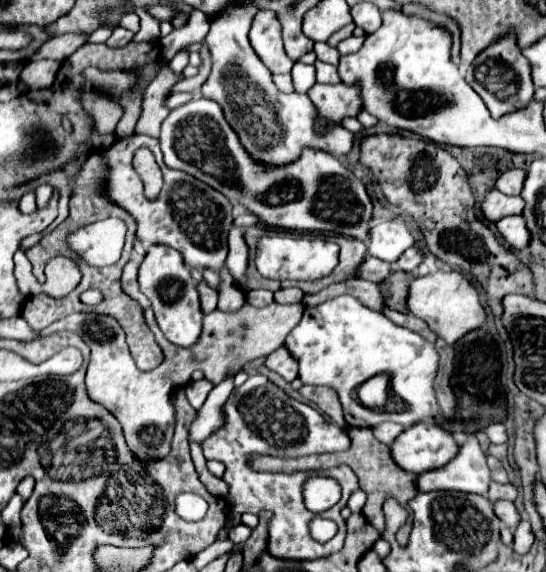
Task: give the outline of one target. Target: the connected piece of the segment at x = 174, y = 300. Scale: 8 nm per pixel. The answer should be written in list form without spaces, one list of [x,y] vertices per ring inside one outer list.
[[[151,245],[145,257],[147,259],[143,259],[139,265],[139,279],[137,279],[141,293],[151,301],[155,319],[163,335],[175,345],[191,347],[201,335],[203,313],[199,307],[199,295],[195,283],[189,275],[189,269],[183,265],[181,253],[165,245]]]

